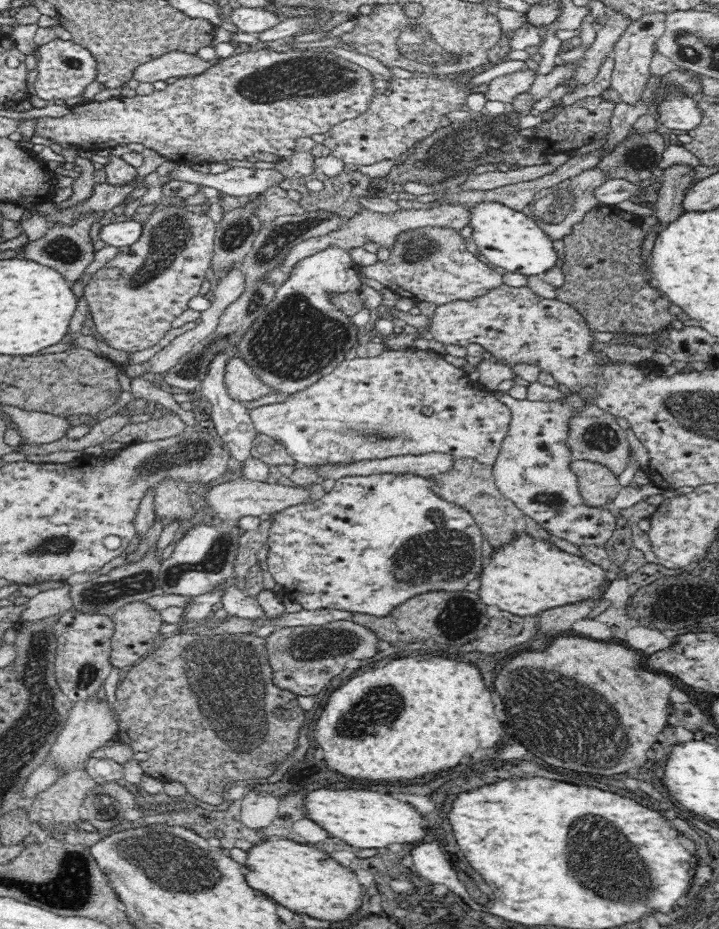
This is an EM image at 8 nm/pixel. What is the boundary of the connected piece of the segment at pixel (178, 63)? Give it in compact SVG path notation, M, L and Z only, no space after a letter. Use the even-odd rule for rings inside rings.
M172 51L146 64L138 65L133 72L133 78L139 82L164 81L166 78L191 77L206 72L216 62L203 60L196 54L189 54L182 51Z

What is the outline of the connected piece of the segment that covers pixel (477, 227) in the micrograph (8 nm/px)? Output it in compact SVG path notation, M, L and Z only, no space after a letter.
M494 201L479 202L470 209L469 225L479 253L488 260L491 267L529 277L548 272L557 263L553 240L536 225L532 217L526 217L522 211L518 212Z

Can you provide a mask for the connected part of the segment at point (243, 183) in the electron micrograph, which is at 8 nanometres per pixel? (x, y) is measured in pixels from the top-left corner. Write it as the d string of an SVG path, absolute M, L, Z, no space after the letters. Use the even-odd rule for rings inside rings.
M178 164L161 178L163 184L180 180L200 187L216 188L220 193L232 197L250 197L269 192L272 186L279 185L284 179L284 175L276 169L233 167L219 174L211 174L196 171L186 164Z

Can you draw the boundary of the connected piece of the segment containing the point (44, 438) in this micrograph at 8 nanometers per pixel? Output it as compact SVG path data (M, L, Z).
M1 404L1 406L6 416L16 424L16 431L20 433L20 436L24 438L28 445L40 445L55 442L64 436L64 433L69 428L68 426L70 426L70 424L68 424L68 419L64 417L58 417L38 411L25 411L14 405Z

